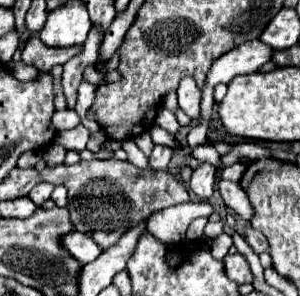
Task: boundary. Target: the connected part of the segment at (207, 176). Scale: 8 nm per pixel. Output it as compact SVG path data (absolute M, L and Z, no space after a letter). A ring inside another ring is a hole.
M200 162L200 166L192 172L190 178L190 192L194 192L198 198L206 200L214 194L214 182L216 182L216 168L210 162Z

